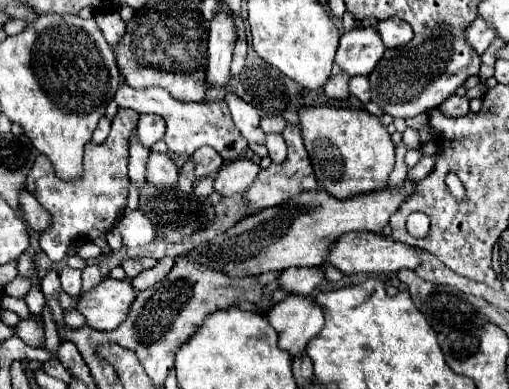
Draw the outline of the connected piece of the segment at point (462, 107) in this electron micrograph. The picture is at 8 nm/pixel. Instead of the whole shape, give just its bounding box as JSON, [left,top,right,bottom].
[438,95,470,117]

